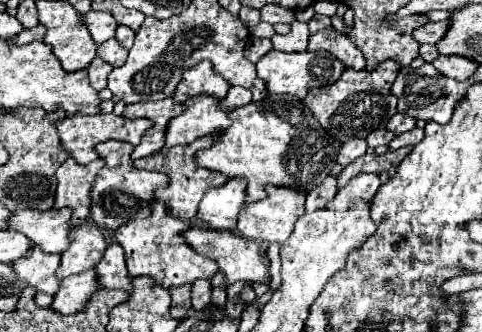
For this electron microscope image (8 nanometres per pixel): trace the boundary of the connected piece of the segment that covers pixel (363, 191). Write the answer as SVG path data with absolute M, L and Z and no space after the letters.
M359 174L355 178L351 178L349 184L345 188L341 188L341 192L337 192L337 196L329 204L329 208L345 210L353 198L363 198L365 202L371 202L379 184L381 182L379 182L377 174Z

